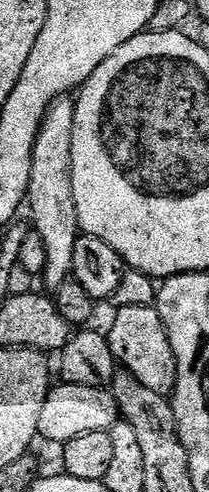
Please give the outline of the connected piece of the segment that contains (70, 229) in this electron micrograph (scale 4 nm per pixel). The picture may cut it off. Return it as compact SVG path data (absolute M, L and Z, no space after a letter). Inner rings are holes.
M59 100L54 103L46 116L38 134L32 176L28 210L34 213L33 229L44 240L48 260L44 271L44 282L57 292L74 273L74 253L80 237L76 192L74 191L74 110L75 103L70 100Z

